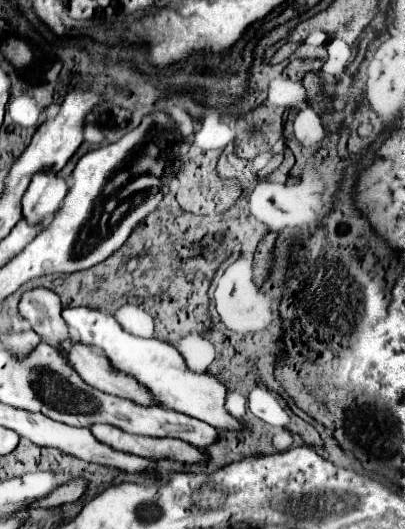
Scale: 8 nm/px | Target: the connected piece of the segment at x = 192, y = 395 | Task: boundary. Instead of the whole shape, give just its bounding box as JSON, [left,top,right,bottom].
[62,307,242,431]

